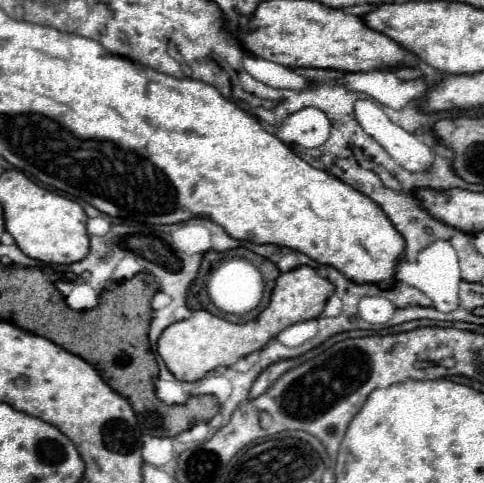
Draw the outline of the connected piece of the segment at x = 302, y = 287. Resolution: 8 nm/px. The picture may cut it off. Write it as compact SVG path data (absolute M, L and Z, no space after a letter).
M298 266L278 276L270 304L256 320L246 324L232 324L206 310L198 310L190 318L174 322L162 332L158 340L158 354L162 356L168 370L178 380L196 382L204 374L216 370L218 366L232 366L236 360L262 350L284 328L302 320L318 318L324 310L326 300L332 294L334 294L334 284L330 280L318 276L316 270L310 266Z

